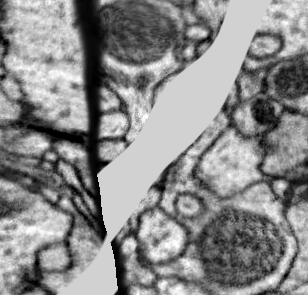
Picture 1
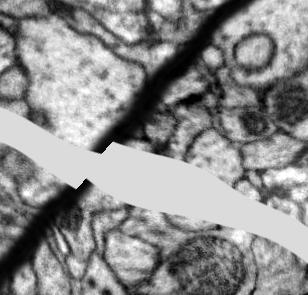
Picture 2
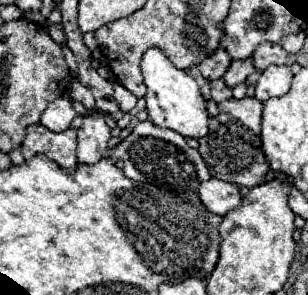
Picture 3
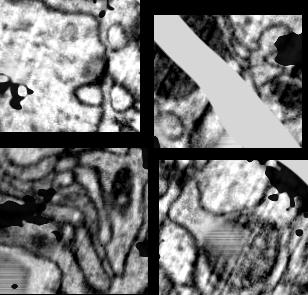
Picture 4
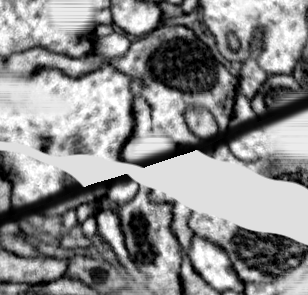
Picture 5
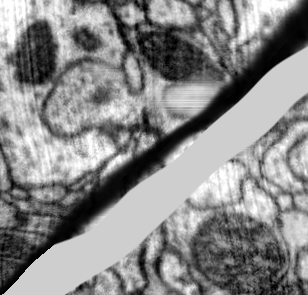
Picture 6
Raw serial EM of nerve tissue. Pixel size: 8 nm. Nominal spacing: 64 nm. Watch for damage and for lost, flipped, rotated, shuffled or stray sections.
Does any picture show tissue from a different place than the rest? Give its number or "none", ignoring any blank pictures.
3

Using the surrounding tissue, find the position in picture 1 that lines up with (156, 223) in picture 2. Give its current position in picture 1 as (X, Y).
(183, 194)

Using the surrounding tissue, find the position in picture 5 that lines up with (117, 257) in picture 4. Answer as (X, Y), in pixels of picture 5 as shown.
(166, 291)

